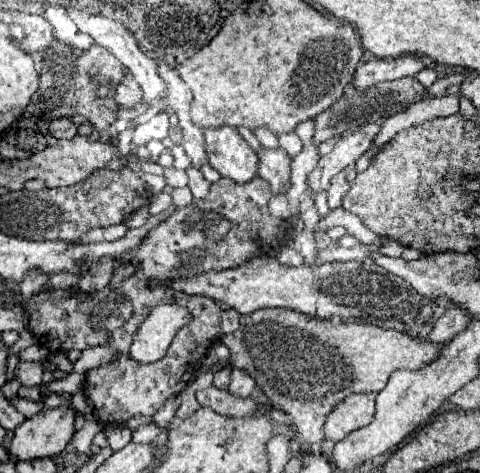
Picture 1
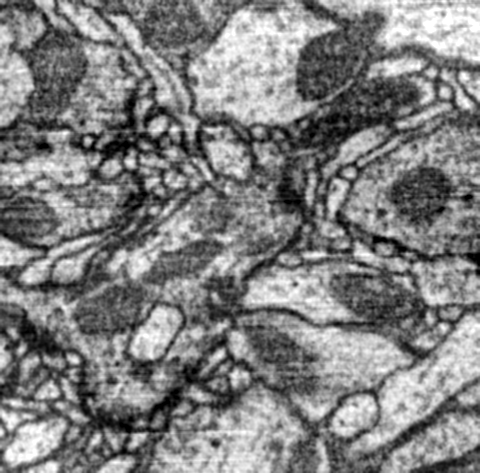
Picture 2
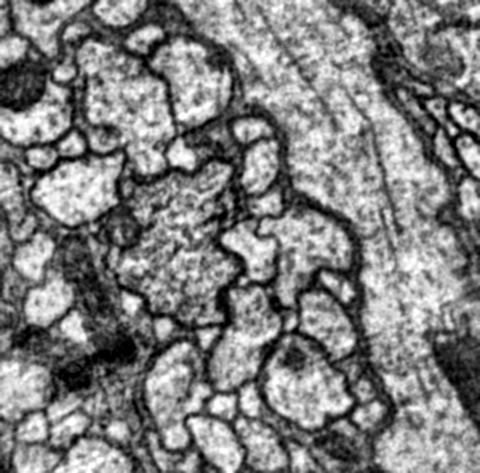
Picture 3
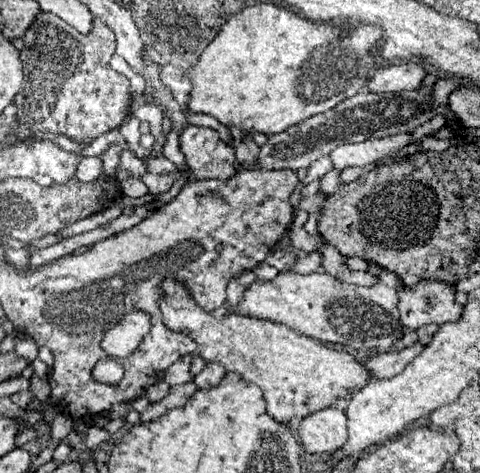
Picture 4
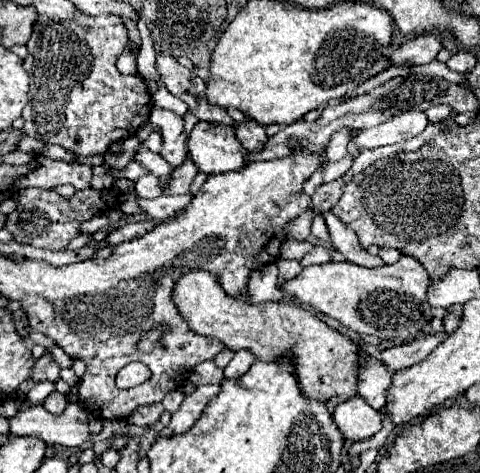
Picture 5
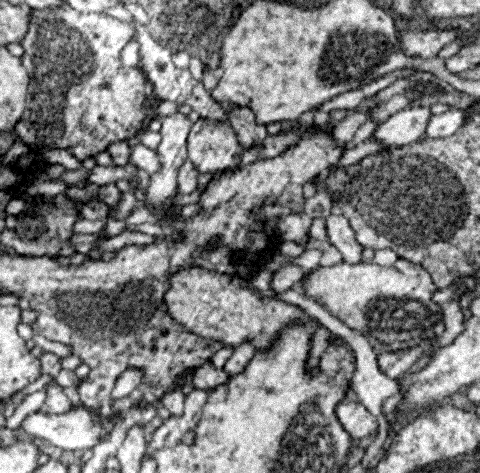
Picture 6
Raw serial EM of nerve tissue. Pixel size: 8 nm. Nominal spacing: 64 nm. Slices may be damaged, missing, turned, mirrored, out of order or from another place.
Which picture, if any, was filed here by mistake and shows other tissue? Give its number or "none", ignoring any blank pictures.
3

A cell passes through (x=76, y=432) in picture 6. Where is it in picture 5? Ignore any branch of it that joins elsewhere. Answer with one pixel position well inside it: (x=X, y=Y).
(x=72, y=428)

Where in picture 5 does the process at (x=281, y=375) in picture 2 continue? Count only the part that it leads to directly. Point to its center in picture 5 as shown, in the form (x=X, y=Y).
(x=327, y=363)

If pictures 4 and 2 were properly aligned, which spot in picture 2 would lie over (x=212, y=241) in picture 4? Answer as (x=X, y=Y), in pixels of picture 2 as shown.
(x=232, y=236)

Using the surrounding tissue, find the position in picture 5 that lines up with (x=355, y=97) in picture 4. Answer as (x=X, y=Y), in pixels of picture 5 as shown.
(x=365, y=83)

